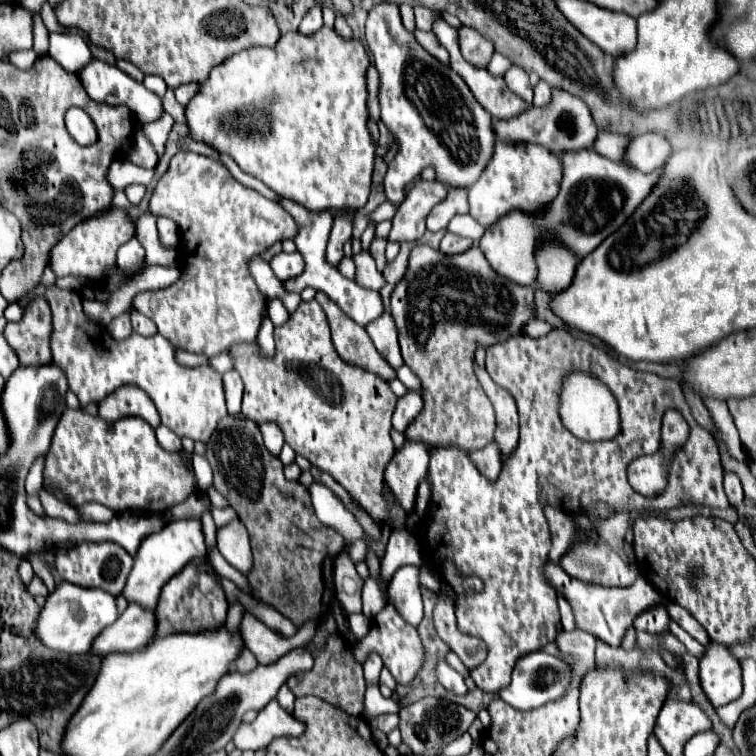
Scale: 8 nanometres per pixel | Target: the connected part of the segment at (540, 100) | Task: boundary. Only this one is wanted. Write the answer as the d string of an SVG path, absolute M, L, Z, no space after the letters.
M539 79L539 83L535 85L535 99L533 99L533 105L537 105L537 107L547 105L549 99L551 99L551 87L549 87L543 79Z

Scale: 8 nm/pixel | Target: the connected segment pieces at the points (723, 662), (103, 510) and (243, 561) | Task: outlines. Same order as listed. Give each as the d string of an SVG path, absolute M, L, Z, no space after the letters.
M711 641L699 665L699 681L703 693L715 709L727 705L741 695L739 661L727 647Z
M87 503L79 507L79 513L83 515L83 521L109 521L115 515L113 509L99 503Z
M233 519L231 523L217 529L217 549L227 559L227 563L231 563L237 571L241 571L243 575L251 573L253 559L249 535L239 519Z

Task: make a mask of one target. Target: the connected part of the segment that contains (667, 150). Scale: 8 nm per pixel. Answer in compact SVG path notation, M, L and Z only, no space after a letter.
M651 131L651 133L635 137L629 143L625 159L639 171L653 171L663 167L667 159L671 157L671 153L673 153L673 147L669 139L663 137L663 133Z

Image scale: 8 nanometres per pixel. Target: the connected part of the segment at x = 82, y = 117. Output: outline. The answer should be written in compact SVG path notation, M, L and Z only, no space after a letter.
M71 107L65 115L65 125L69 135L79 143L79 145L93 145L97 141L97 127L93 119L79 107Z

